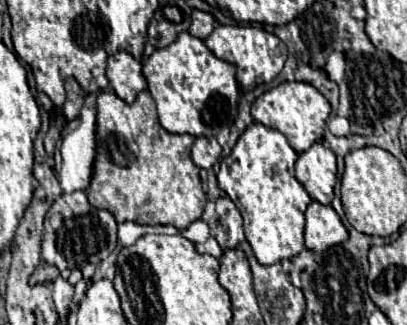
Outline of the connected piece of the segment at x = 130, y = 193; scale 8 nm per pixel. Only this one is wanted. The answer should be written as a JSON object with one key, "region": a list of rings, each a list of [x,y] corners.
{"region":[[[102,91],[96,103],[96,161],[92,171],[92,181],[86,189],[88,199],[94,207],[102,207],[114,215],[118,223],[136,221],[142,225],[174,225],[176,229],[186,229],[190,223],[198,221],[204,213],[206,193],[200,183],[200,169],[190,159],[190,149],[194,143],[192,135],[168,133],[156,115],[156,105],[148,91],[142,91],[132,105],[120,101],[112,91]]]}

